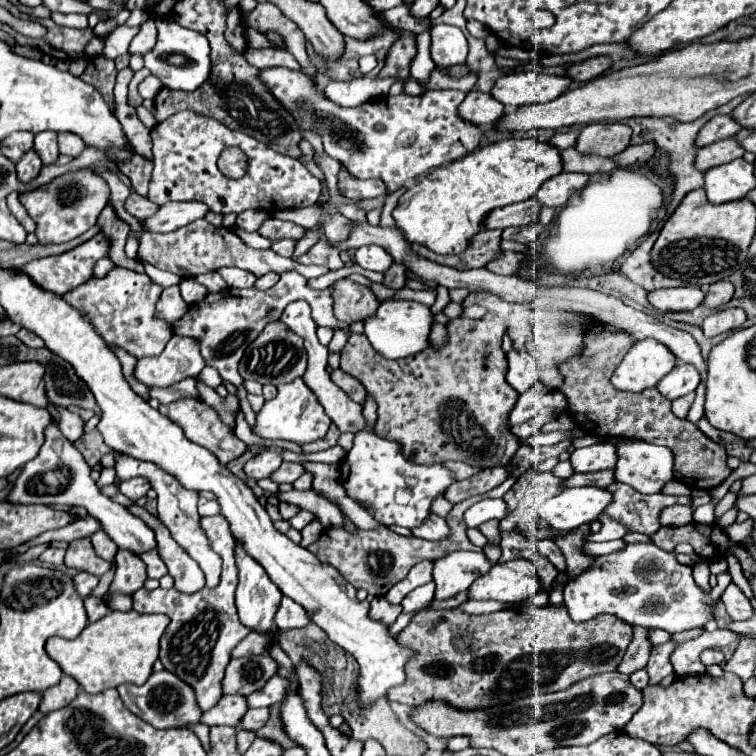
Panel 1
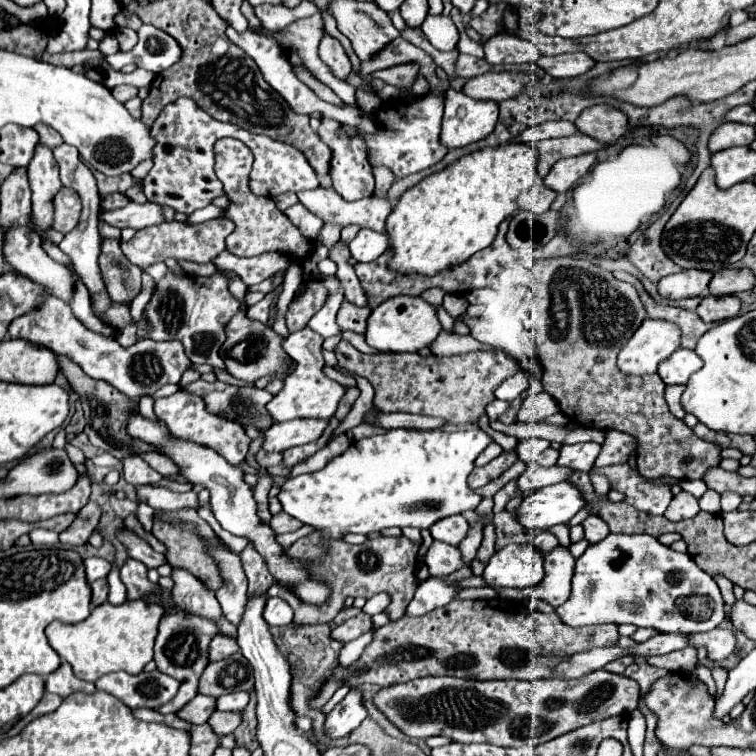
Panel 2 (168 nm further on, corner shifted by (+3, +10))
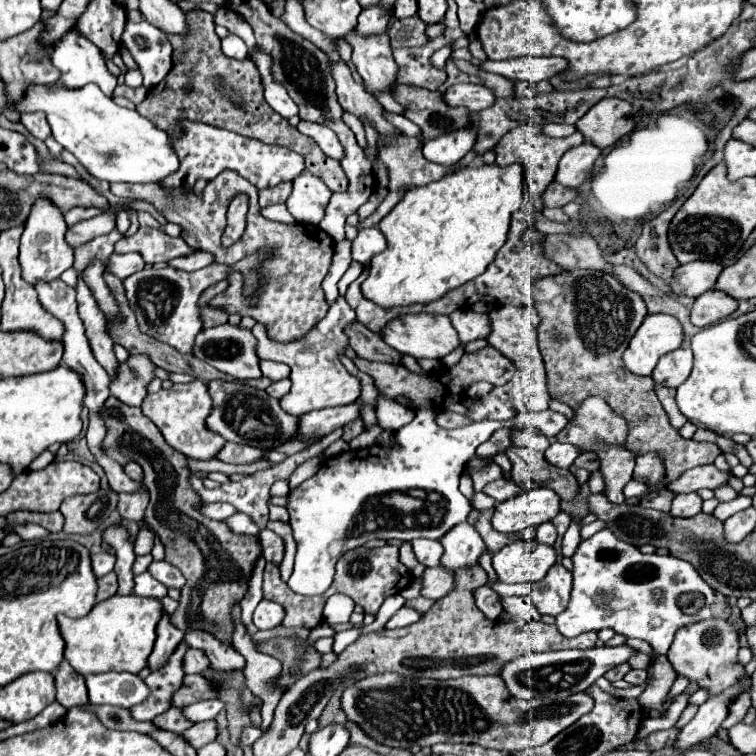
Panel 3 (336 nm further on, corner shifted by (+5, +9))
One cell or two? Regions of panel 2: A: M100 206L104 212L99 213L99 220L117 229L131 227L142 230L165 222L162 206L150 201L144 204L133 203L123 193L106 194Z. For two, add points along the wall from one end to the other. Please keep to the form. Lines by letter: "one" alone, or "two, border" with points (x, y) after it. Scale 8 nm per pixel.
A: two, border (131, 202), (117, 208), (104, 212)

